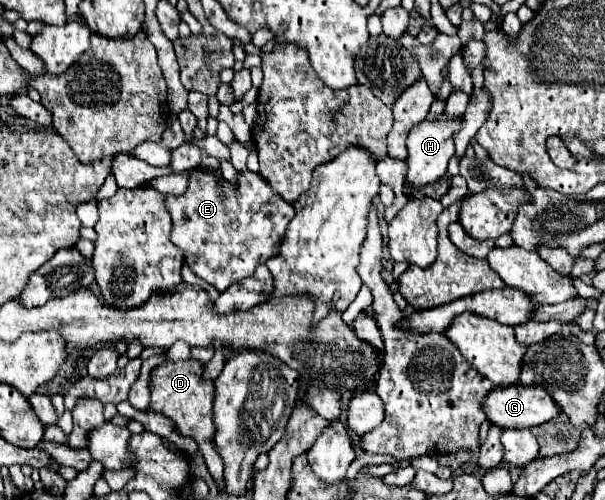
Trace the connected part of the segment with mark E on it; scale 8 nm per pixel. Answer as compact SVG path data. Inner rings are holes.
M196 169L190 175L188 191L180 197L174 197L174 195L166 197L166 207L174 223L172 235L170 235L172 243L184 251L184 257L190 269L204 281L218 287L218 291L228 289L234 281L252 277L258 263L266 263L270 257L274 257L280 249L288 223L294 219L294 207L282 197L278 197L278 193L270 189L264 177L252 171L246 171L244 175L240 175L238 189L234 189L230 183L224 183L224 187L218 187L212 173L204 169Z

